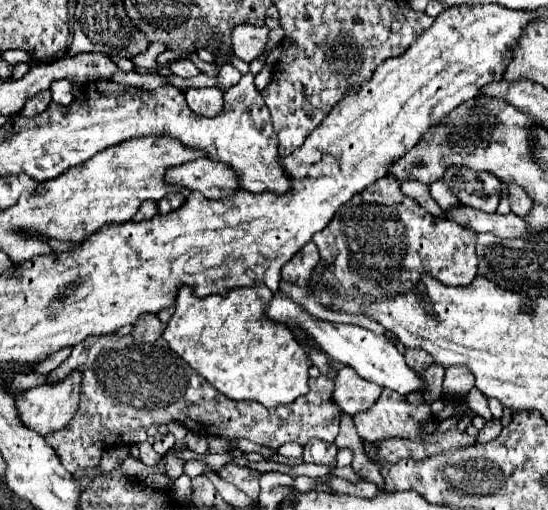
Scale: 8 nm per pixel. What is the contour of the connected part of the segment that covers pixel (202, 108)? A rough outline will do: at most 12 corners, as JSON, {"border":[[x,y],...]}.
{"border":[[189,88],[189,108],[199,116],[217,116],[223,108],[219,88]]}

